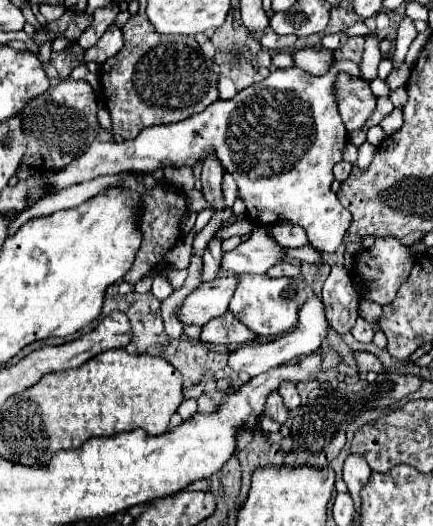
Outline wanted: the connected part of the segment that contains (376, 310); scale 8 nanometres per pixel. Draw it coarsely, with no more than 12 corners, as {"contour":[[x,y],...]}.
{"contour":[[360,302],[360,316],[378,330],[378,320],[382,316],[382,306]]}

